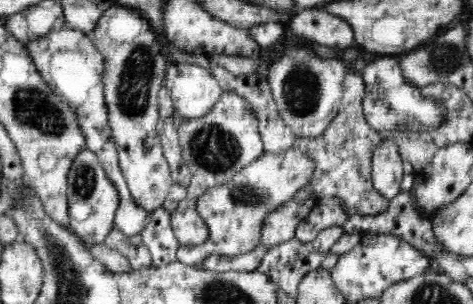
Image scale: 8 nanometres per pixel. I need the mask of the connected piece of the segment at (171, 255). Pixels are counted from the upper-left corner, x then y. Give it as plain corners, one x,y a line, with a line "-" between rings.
163,208
151,213
147,227
142,230
142,243
151,253
151,266
163,266
177,261
180,244
170,223
170,214

